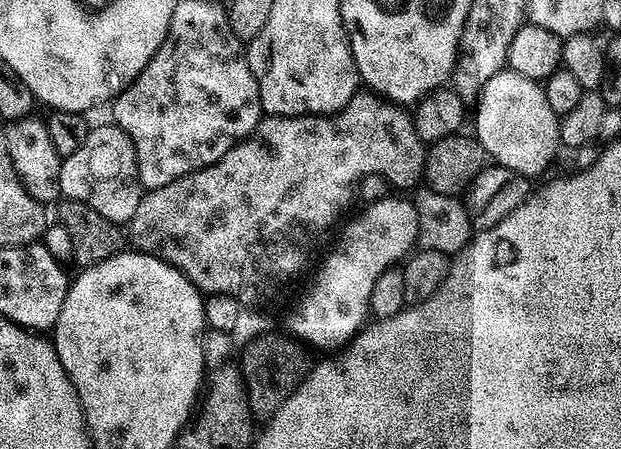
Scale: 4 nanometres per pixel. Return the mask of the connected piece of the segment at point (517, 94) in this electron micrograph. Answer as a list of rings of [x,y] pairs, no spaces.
[[[502,70],[486,82],[481,95],[476,97],[476,104],[475,139],[496,167],[515,170],[515,174],[530,178],[548,170],[549,163],[557,156],[557,148],[562,147],[561,122],[547,103],[545,89],[538,81]]]

